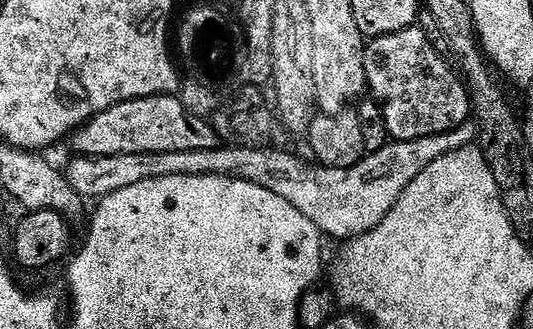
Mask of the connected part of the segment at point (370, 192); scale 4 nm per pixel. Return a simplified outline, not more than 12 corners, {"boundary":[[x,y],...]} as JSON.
{"boundary":[[474,124],[330,169],[270,147],[76,156],[84,199],[169,175],[233,177],[360,237]]}

